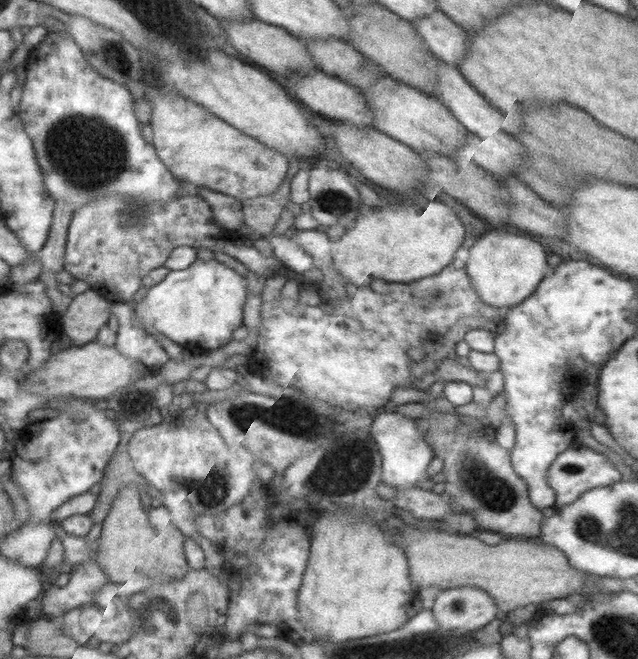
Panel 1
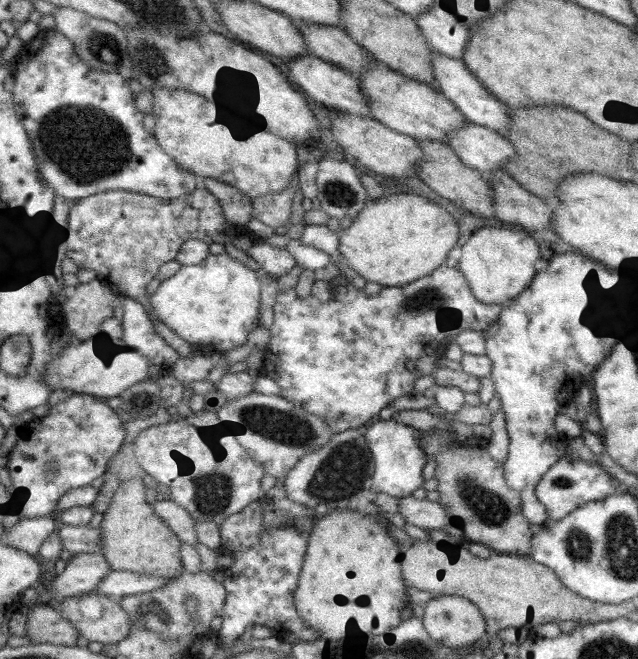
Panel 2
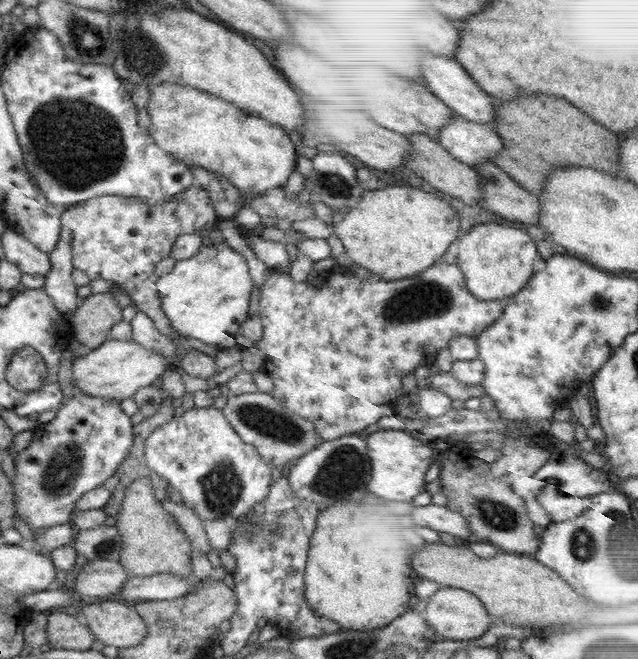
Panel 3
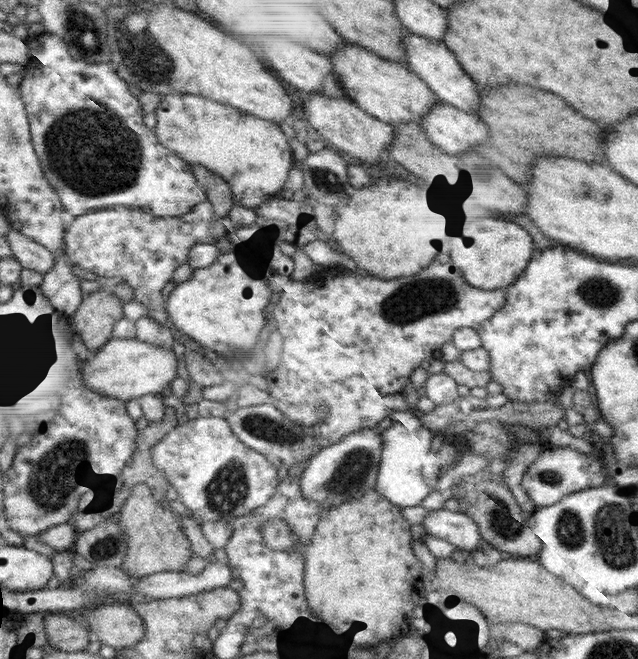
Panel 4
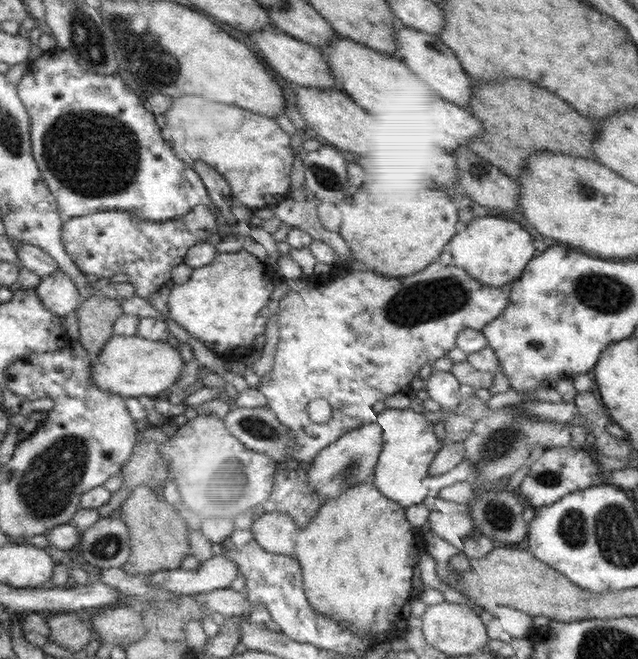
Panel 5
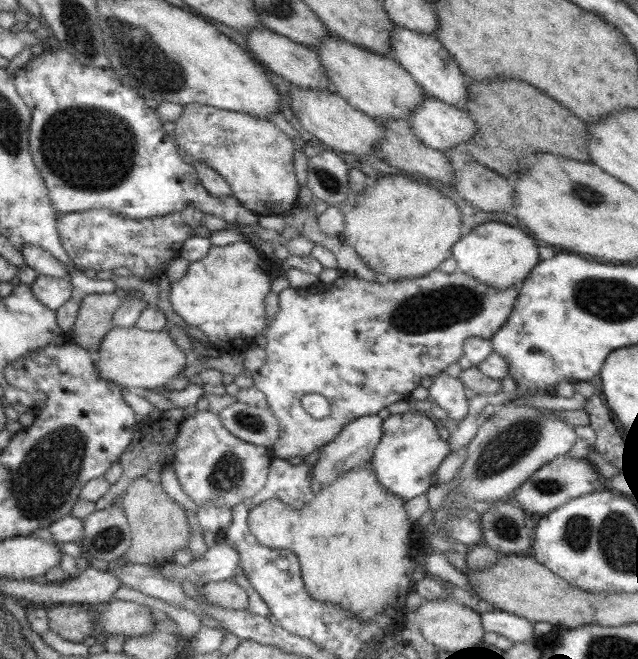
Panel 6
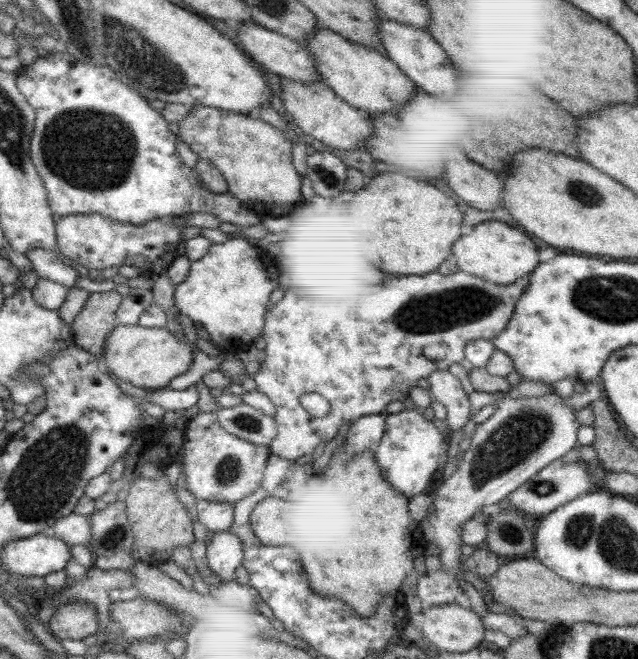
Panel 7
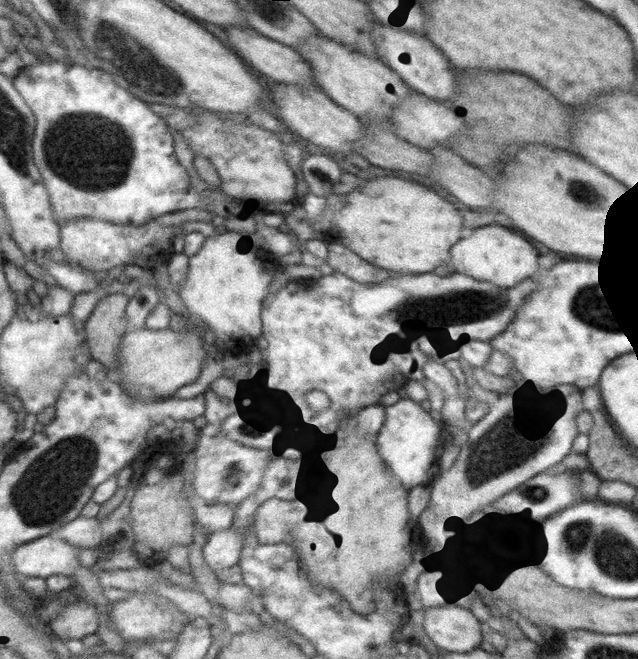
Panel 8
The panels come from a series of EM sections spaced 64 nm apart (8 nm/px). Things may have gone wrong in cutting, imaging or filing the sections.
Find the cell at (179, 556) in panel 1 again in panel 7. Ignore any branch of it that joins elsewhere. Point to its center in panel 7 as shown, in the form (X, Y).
(160, 523)

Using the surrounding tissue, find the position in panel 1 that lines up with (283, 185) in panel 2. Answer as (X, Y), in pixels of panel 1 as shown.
(273, 191)

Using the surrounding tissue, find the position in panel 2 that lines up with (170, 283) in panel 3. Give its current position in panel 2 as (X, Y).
(178, 286)

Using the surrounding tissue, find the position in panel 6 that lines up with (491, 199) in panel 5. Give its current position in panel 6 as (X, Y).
(495, 205)

